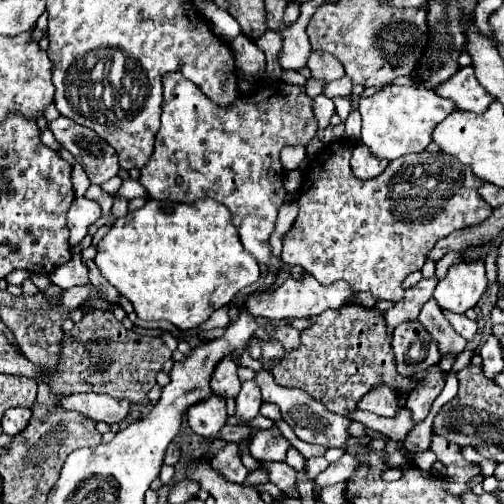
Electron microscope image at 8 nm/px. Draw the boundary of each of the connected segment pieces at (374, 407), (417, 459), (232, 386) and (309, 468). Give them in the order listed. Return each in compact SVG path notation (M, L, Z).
M376 385L376 389L368 391L362 399L358 409L366 409L380 417L394 417L400 409L396 403L396 393L388 389L388 385Z
M431 450L413 455L413 462L419 469L429 471L433 464L438 461L437 456Z
M226 357L224 361L218 363L216 367L216 373L212 375L212 381L210 381L210 387L214 391L214 395L220 395L220 397L230 397L230 399L236 399L238 393L240 393L240 379L236 375L236 369L238 365Z
M310 457L306 461L306 473L310 479L314 479L318 473L322 473L330 463L326 461L326 457Z

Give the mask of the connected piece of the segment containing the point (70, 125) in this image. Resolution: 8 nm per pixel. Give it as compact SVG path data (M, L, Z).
M68 117L48 121L48 129L54 133L56 141L64 149L68 149L74 159L84 167L92 183L102 185L120 171L116 151L92 129L78 125Z

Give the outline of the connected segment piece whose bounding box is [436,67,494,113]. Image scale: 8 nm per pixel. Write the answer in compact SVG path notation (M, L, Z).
M462 67L452 79L442 83L436 93L444 99L452 99L460 111L484 113L494 97L478 83L472 67Z

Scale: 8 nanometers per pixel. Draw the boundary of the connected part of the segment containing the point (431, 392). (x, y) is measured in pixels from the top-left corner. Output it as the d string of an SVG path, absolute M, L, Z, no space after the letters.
M432 365L428 369L428 375L422 379L422 383L410 393L408 401L406 401L406 407L414 413L414 421L420 423L426 419L434 399L440 395L440 391L444 389L444 375L442 375L442 369L440 365Z

